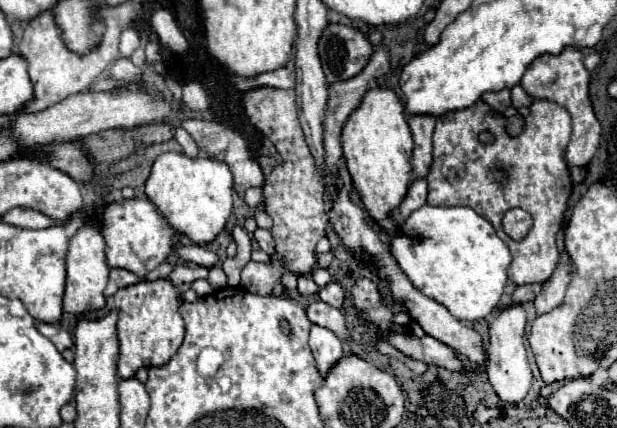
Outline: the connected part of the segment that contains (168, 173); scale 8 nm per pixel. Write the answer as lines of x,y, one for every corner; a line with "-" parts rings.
162,153
146,181
148,199
162,211
166,221
182,231
192,243
212,241
232,215
232,189
234,177
224,161
212,157
188,157
184,153

